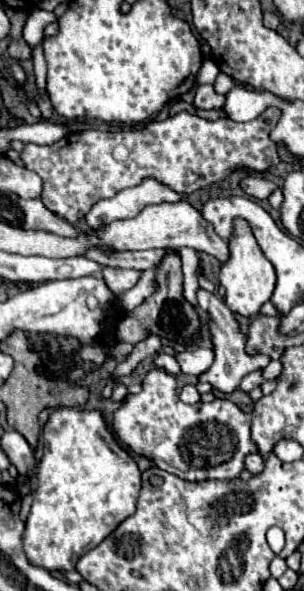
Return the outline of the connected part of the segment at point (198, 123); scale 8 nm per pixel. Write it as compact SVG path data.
M267 107L263 115L247 123L237 123L231 119L207 121L207 119L201 119L197 115L189 115L183 111L173 117L167 117L165 121L151 121L143 129L129 129L129 131L87 129L87 131L69 133L61 141L47 145L47 147L25 143L21 151L21 159L29 171L37 173L43 179L43 193L41 193L43 205L55 215L63 217L65 221L77 223L89 213L89 209L97 201L105 197L113 197L115 193L127 187L135 187L145 177L155 177L161 183L171 185L175 191L183 191L181 185L185 185L185 193L187 191L193 193L209 183L217 183L225 179L237 167L251 167L257 171L267 171L275 167L279 163L279 155L277 155L277 145L269 139L269 133L277 125L279 119L281 119L281 111L277 107Z

